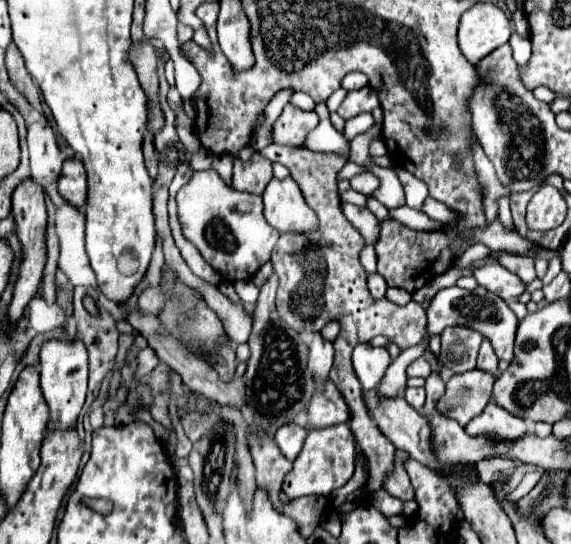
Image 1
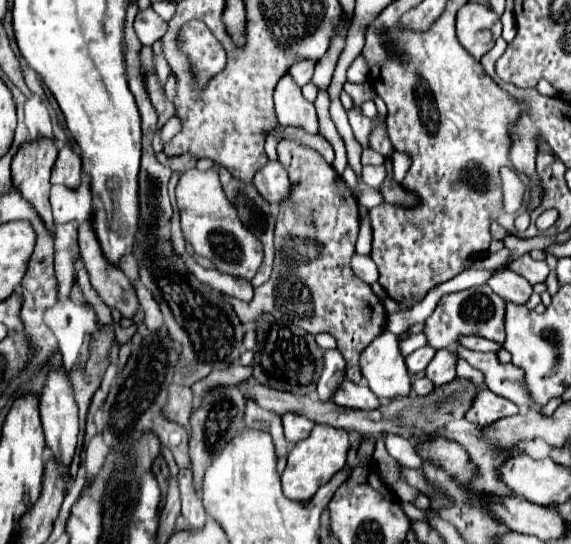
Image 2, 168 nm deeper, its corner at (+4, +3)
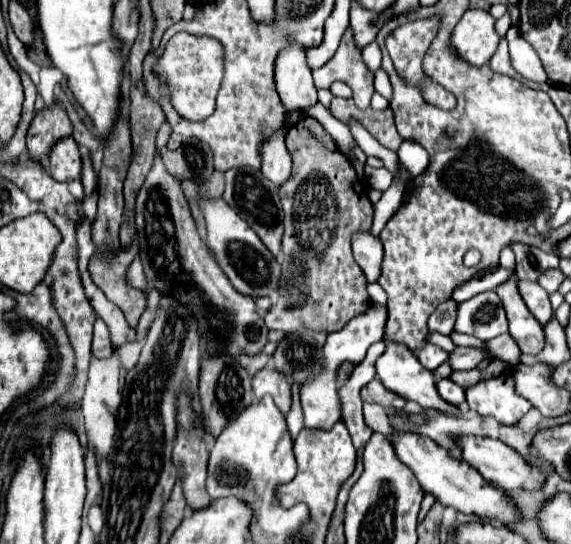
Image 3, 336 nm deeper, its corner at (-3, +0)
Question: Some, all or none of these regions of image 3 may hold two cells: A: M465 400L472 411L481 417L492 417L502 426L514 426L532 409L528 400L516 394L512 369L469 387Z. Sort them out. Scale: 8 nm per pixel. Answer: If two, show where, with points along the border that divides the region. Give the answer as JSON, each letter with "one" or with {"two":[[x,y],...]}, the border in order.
{"A":"one"}

